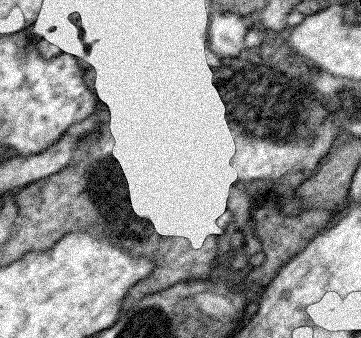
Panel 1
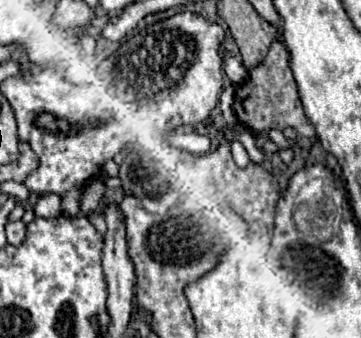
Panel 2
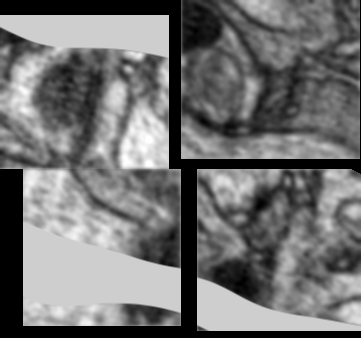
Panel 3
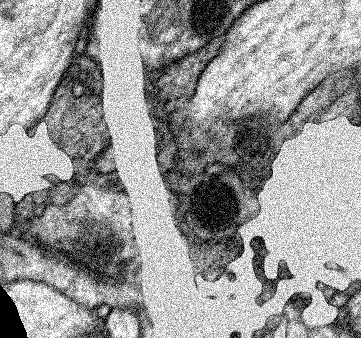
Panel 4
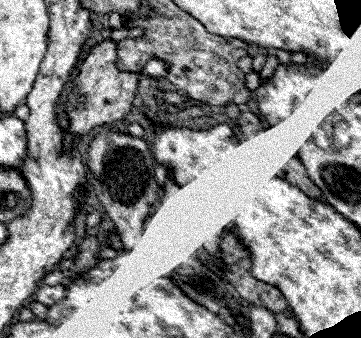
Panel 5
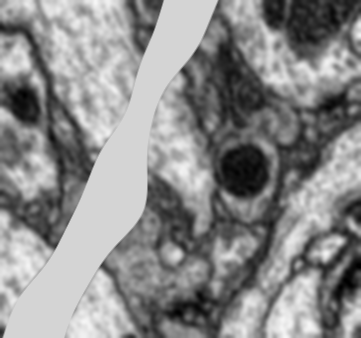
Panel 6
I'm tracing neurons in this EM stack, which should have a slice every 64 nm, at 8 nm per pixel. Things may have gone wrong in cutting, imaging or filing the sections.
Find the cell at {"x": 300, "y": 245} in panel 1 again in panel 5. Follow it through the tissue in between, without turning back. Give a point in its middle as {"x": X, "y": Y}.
{"x": 203, "y": 66}

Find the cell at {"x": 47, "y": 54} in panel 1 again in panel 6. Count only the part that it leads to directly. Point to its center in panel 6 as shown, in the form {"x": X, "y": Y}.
{"x": 360, "y": 93}

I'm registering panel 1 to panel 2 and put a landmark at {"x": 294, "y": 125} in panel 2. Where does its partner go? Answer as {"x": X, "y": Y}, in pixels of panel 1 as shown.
{"x": 268, "y": 258}

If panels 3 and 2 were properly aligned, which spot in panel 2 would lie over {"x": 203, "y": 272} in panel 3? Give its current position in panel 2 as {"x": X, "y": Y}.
{"x": 159, "y": 200}

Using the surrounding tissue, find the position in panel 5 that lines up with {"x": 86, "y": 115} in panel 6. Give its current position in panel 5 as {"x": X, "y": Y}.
{"x": 285, "y": 196}

